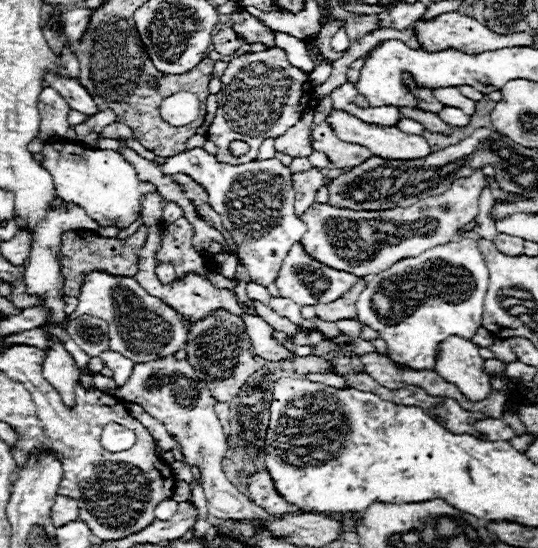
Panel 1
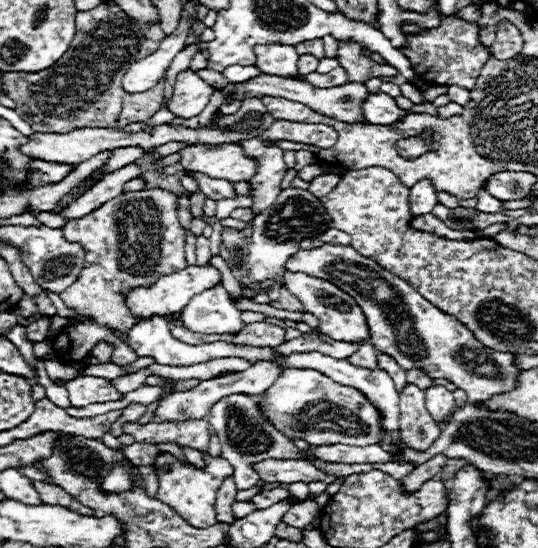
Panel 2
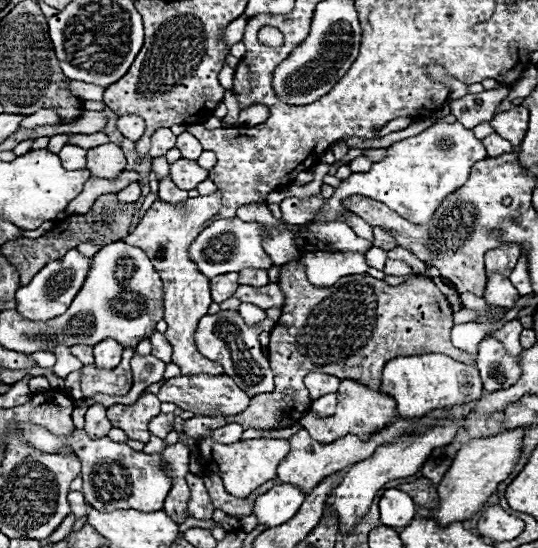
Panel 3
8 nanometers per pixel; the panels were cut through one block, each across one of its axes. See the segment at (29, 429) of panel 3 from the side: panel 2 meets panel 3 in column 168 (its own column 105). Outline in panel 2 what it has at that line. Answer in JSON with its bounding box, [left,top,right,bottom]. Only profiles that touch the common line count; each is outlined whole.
[102,468,132,492]

